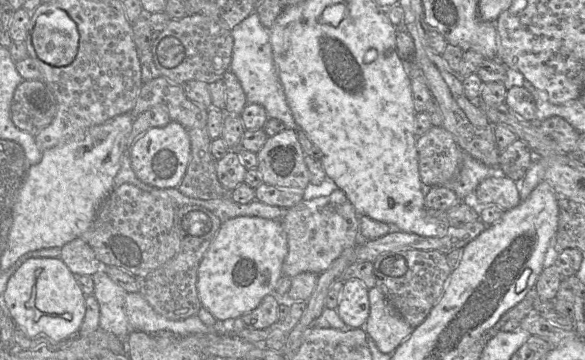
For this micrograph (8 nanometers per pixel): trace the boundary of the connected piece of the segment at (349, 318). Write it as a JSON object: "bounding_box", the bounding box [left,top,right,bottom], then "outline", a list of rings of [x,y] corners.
{"bounding_box":[336,279,370,328],"outline":[[[360,279],[344,282],[336,310],[350,328],[364,328],[370,312],[369,289]]]}

